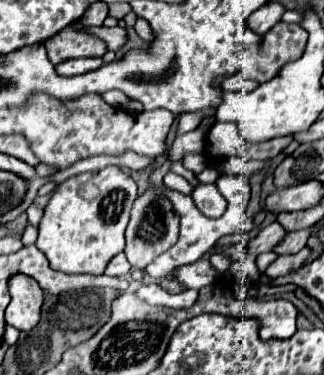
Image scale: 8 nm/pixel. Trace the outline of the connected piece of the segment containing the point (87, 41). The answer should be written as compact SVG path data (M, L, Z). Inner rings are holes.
M64 29L44 43L48 59L52 65L58 65L74 57L102 57L106 53L106 43L90 33Z

